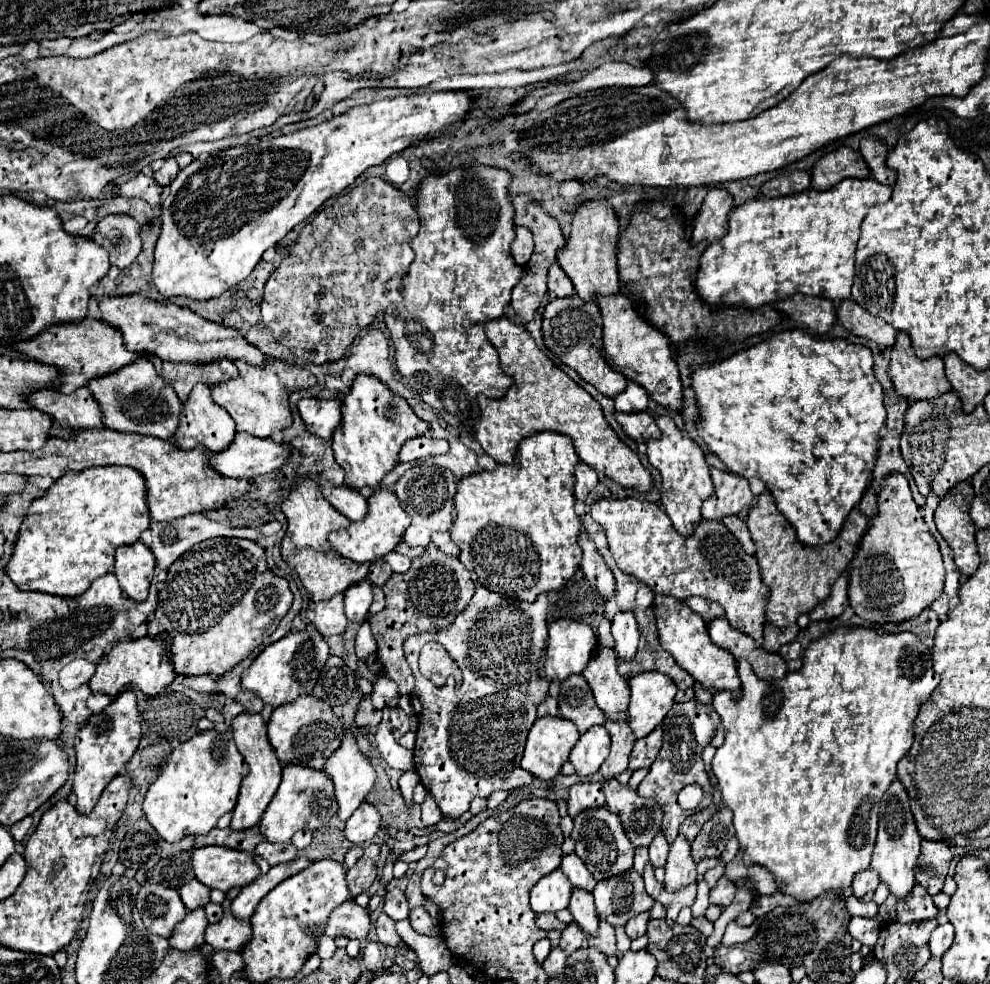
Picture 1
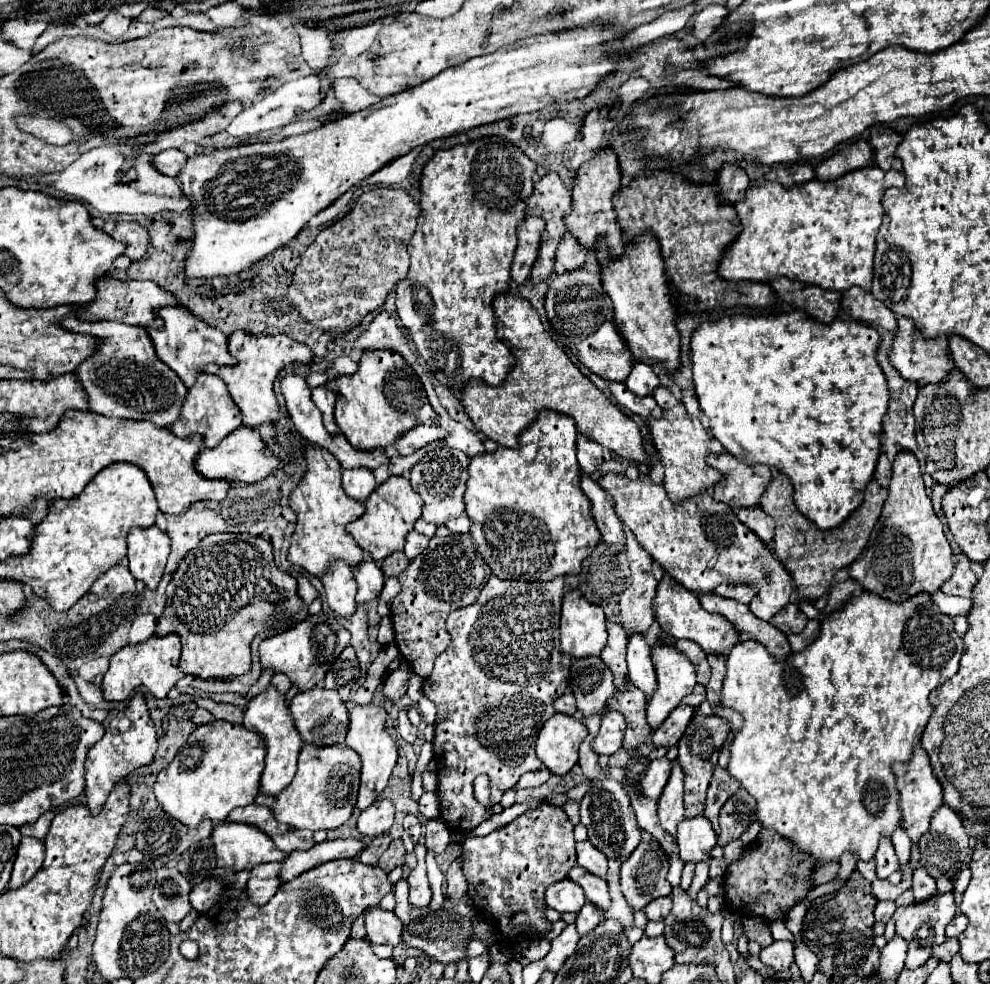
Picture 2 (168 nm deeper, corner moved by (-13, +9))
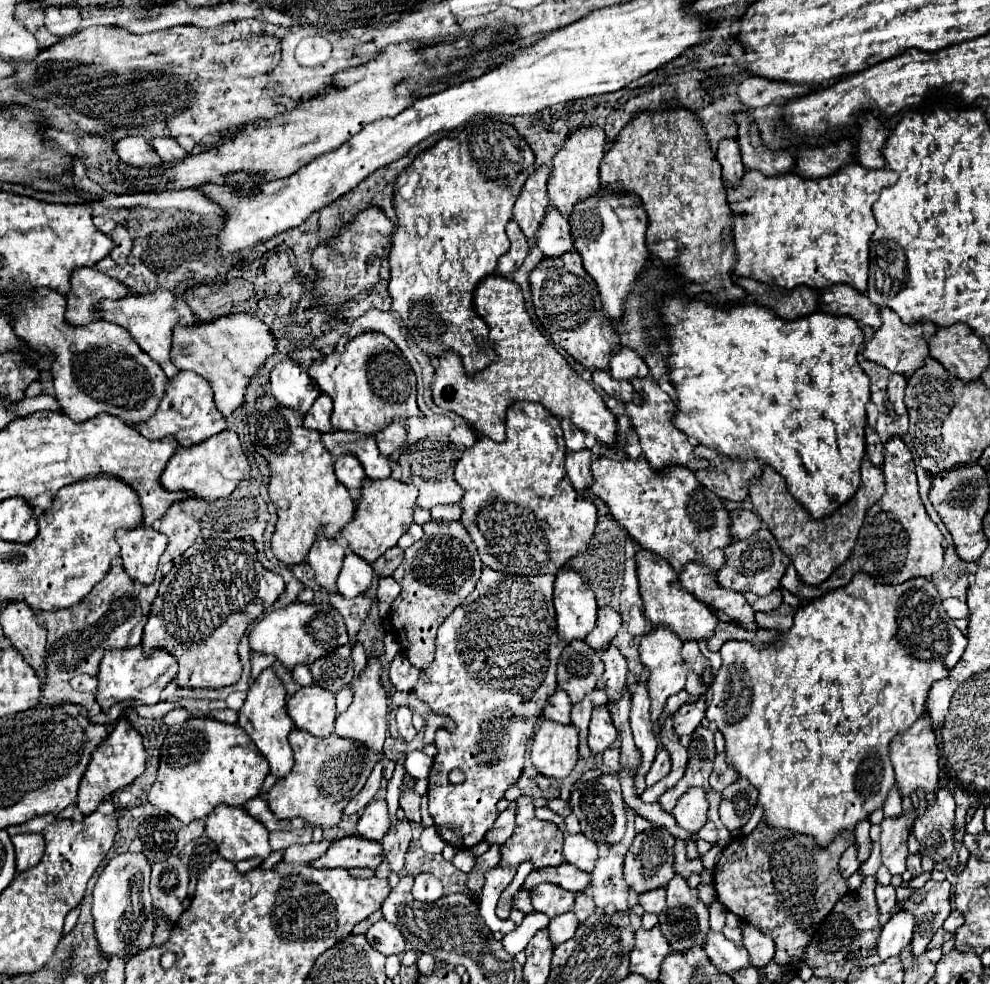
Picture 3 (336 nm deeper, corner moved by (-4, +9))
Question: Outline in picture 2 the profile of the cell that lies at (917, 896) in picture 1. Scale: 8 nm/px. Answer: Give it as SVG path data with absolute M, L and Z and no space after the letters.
M917 866L913 872L913 892L915 892L915 902L925 902L933 896L937 896L937 884L935 880L925 872L923 866Z

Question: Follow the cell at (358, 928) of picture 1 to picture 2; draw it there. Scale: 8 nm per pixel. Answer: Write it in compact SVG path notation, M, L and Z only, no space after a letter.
M371 906L363 914L367 936L375 944L401 944L401 920L395 916L395 912L381 910L379 906Z

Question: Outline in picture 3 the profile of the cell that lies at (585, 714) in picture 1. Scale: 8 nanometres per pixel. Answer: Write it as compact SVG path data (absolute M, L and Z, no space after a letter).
M584 640L570 642L558 660L558 686L566 690L572 704L580 702L584 694L594 690L596 680L604 672L598 652Z

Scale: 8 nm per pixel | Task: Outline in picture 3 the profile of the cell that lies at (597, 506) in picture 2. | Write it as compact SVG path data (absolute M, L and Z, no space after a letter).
M584 448L584 450L578 450L578 452L568 452L566 454L566 472L568 472L568 478L572 482L572 486L582 494L582 496L588 496L588 488L590 484L594 482L592 480L592 474L590 474L590 464L592 464L592 450Z

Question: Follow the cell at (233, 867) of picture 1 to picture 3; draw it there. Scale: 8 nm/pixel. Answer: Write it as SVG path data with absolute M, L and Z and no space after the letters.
M216 806L216 810L212 810L212 814L206 818L206 836L218 844L220 856L230 862L266 858L272 852L268 844L266 826L256 818L252 818L244 810L244 806Z

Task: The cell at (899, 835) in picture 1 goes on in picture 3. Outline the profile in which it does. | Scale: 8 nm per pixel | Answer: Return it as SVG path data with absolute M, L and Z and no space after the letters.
M926 712L908 730L896 734L896 738L890 744L890 758L892 758L894 772L896 772L896 782L900 784L900 794L910 796L918 788L924 788L926 802L932 804L934 790L940 780L940 776L938 776L940 774L940 766L938 766L940 756L938 756L938 742L936 742L936 734L932 728L932 720L928 718Z

